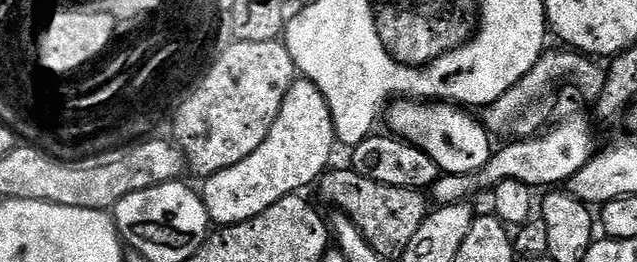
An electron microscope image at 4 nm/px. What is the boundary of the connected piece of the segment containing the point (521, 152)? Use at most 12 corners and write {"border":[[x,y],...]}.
{"border":[[583,116],[507,142],[473,174],[443,174],[436,205],[516,180],[570,181],[597,151]]}

